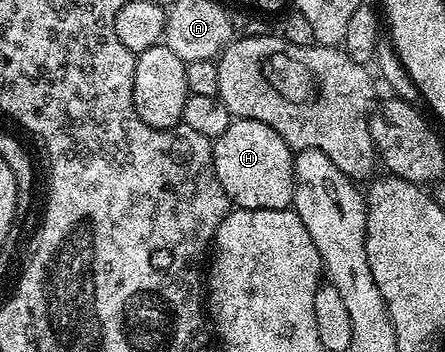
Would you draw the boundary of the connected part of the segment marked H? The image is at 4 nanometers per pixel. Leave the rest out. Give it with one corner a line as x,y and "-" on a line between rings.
234,119
232,124
213,141
213,169
219,178
219,186
227,194
227,198
237,208
251,210
279,210
289,208
293,202
293,158
294,149
271,126
254,120

